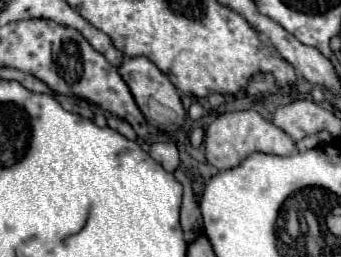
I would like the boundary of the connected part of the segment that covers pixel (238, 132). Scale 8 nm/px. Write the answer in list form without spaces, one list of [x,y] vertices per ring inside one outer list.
[[[241,110],[241,112],[225,112],[219,114],[209,128],[205,130],[205,156],[207,162],[213,164],[219,170],[229,170],[233,166],[239,166],[249,154],[253,152],[265,152],[265,154],[277,154],[277,156],[289,156],[295,152],[295,142],[285,134],[281,128],[265,120],[255,110]]]

